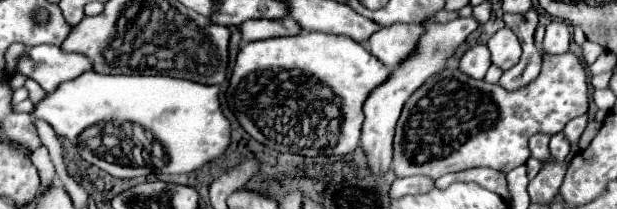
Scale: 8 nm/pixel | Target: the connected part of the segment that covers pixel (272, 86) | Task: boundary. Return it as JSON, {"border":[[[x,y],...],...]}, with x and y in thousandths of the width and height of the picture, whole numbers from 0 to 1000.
{"border":[[[488,148],[485,167],[410,196],[391,225],[384,254],[365,474],[387,598],[413,675],[446,722],[501,751],[511,751],[514,732],[559,742],[582,694],[588,598],[585,502],[592,464],[627,368],[630,330],[579,196],[536,158]]]}

